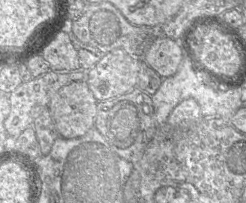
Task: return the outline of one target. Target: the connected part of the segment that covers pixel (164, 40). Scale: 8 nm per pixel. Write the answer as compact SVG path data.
M157 36L146 50L143 59L163 79L176 74L186 47L183 41L166 36Z

